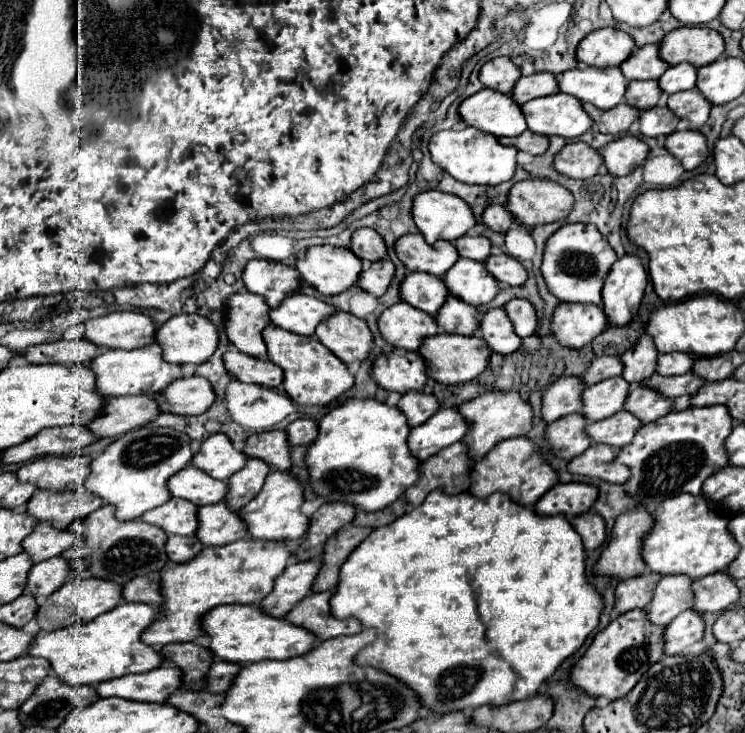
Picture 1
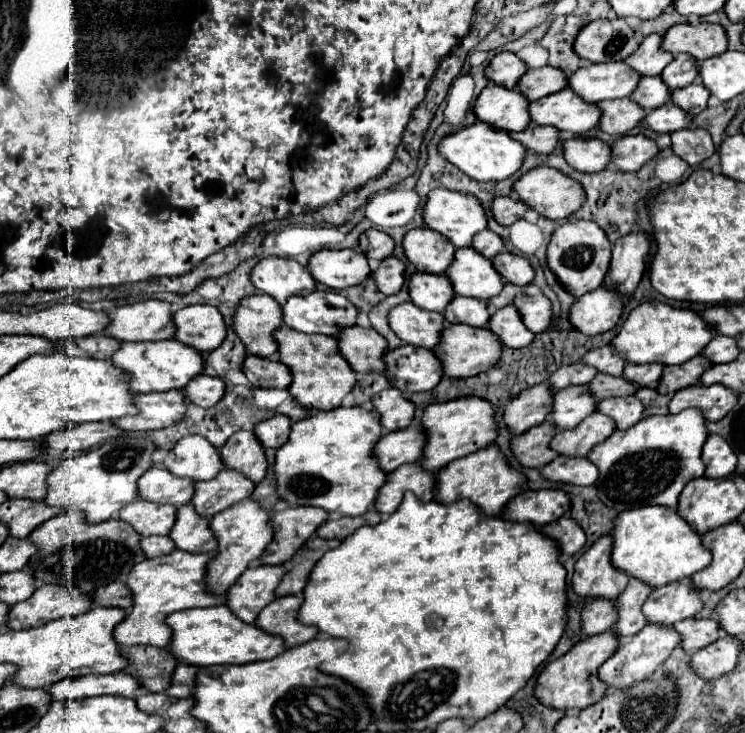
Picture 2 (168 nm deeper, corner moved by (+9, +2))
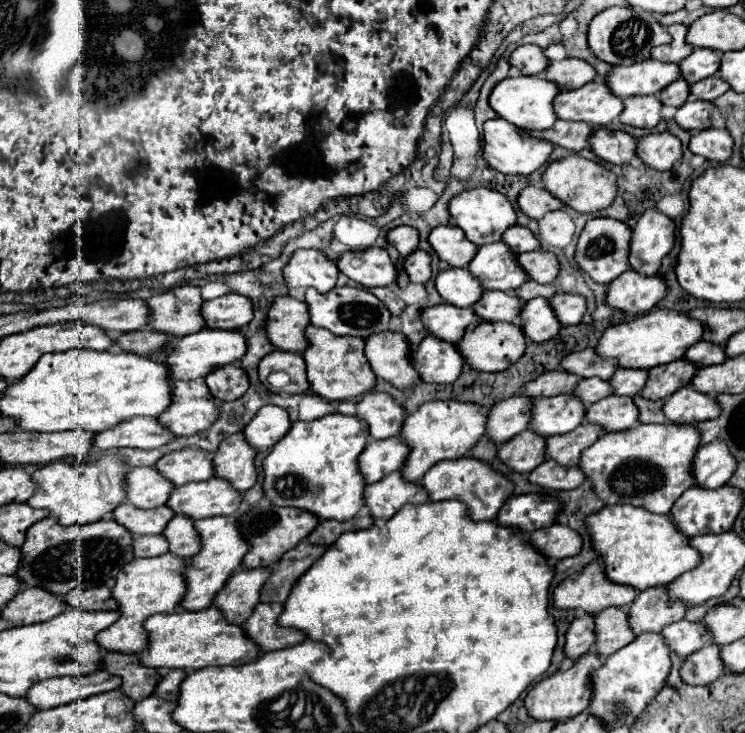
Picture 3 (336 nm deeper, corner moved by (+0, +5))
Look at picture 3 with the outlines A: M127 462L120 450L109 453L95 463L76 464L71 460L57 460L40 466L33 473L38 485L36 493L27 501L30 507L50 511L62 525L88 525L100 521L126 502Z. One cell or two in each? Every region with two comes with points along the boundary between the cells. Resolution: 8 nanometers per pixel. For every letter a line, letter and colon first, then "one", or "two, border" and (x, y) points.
A: one

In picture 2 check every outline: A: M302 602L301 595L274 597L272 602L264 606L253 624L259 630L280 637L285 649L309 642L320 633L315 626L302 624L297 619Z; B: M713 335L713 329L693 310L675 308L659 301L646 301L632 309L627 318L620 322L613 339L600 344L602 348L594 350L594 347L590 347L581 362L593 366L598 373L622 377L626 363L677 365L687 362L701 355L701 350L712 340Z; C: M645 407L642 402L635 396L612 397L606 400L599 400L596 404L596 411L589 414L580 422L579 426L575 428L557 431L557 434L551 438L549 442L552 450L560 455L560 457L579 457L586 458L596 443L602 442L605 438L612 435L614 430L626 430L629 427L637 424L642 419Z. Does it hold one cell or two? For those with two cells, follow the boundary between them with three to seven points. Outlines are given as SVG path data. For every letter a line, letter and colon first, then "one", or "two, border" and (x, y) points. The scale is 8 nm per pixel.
A: one
B: two, border (606, 343), (614, 353), (626, 362)
C: two, border (596, 411), (607, 415), (617, 428)

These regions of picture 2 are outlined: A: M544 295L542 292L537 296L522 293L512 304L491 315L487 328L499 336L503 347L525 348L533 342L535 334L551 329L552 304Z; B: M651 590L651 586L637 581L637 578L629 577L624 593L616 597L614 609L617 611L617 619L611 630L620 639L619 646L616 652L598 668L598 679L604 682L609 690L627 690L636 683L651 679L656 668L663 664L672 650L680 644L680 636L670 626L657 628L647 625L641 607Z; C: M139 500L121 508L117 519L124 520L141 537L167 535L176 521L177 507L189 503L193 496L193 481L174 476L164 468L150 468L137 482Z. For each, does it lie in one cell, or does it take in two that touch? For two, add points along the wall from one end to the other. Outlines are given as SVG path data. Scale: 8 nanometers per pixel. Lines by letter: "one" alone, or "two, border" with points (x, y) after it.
A: two, border (513, 302), (513, 305), (521, 315), (523, 323), (535, 333)
B: two, border (647, 625), (644, 625), (629, 637), (620, 640)
C: two, border (139, 499), (156, 503), (171, 503), (176, 507)

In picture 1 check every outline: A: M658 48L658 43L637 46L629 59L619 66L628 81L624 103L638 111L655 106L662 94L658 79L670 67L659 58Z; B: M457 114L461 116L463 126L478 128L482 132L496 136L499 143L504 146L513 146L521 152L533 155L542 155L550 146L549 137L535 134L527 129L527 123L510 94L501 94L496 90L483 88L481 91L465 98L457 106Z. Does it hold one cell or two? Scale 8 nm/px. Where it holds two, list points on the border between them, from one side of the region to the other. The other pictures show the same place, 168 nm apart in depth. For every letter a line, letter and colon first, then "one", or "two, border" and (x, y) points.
A: two, border (628, 81), (640, 79), (655, 79), (657, 81)
B: two, border (526, 129), (514, 136), (499, 136), (497, 138)

